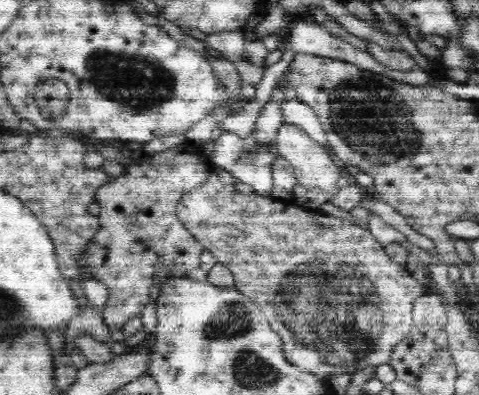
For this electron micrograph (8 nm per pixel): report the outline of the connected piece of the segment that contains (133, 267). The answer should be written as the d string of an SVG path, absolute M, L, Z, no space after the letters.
M178 145L169 148L165 153L145 157L137 161L137 165L127 167L125 177L108 175L107 181L96 192L96 201L101 205L97 215L100 227L95 237L87 243L86 271L91 278L107 286L108 299L102 310L103 321L111 333L121 330L131 317L139 317L139 313L149 301L149 291L159 277L184 276L186 269L193 271L201 265L204 247L181 223L176 214L176 207L183 195L207 183L213 165L209 165L209 161L203 161L199 155L187 153L183 149L185 147Z

